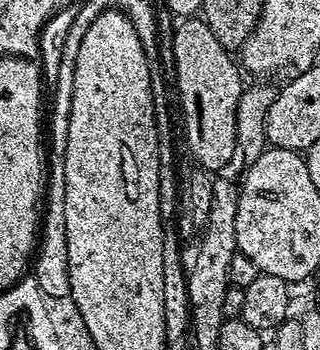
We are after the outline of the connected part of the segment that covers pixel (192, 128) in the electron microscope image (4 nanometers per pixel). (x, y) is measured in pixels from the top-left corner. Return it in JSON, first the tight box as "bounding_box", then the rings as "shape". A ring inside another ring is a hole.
{"bounding_box":[172,17,246,172],"shape":[[[181,17],[176,23],[176,31],[172,34],[172,66],[176,69],[174,90],[180,93],[188,150],[197,167],[214,172],[222,169],[232,154],[234,158],[237,153],[236,105],[246,89],[245,83],[240,83],[242,70],[229,50],[218,44],[218,36],[210,32],[203,17]]]}

